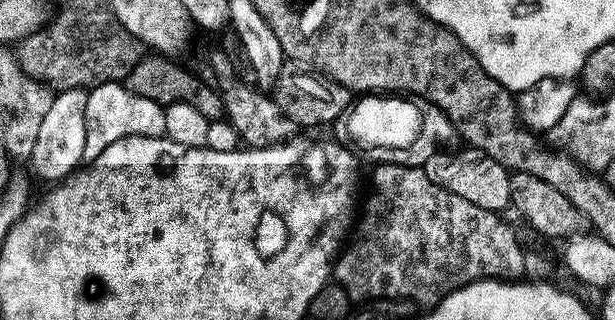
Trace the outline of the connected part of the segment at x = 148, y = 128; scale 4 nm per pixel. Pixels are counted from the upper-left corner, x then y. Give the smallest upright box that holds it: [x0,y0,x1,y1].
[85,82,166,159]

